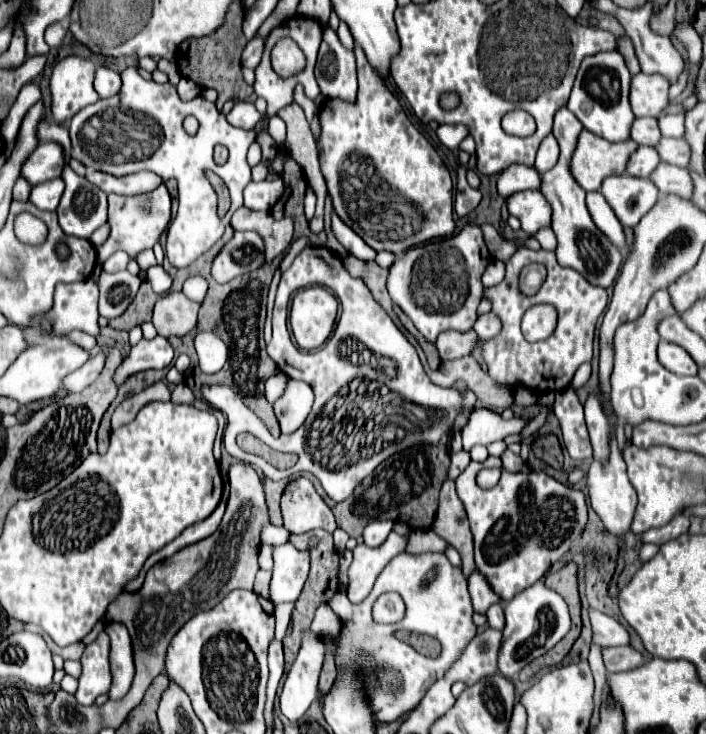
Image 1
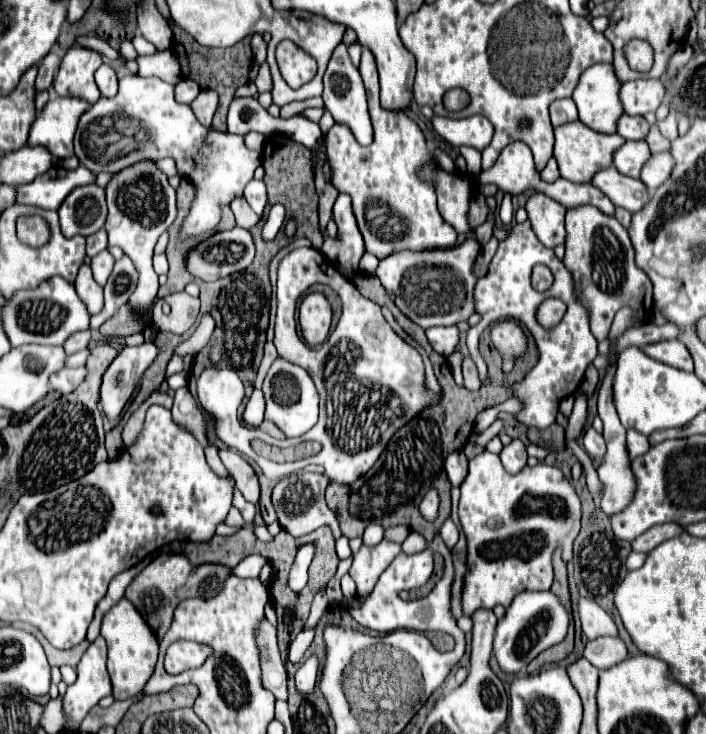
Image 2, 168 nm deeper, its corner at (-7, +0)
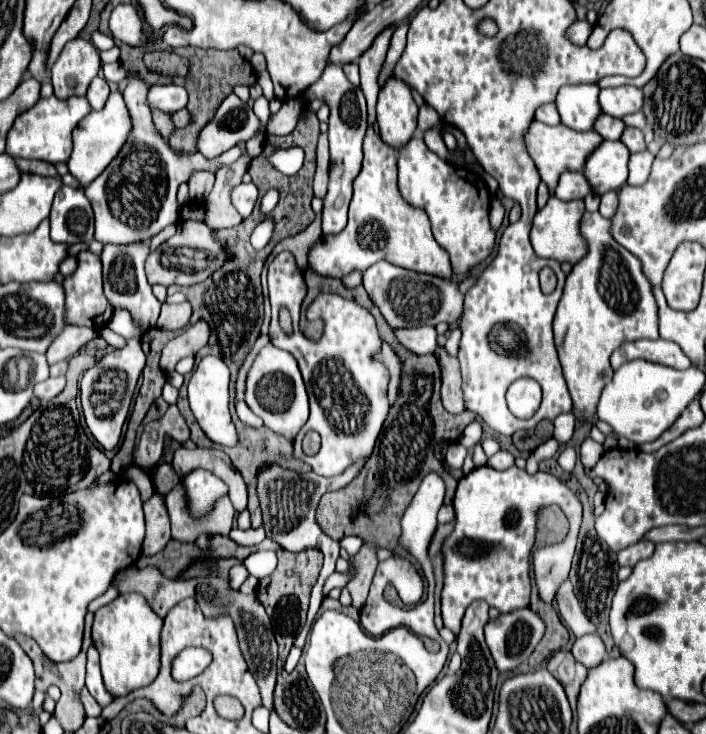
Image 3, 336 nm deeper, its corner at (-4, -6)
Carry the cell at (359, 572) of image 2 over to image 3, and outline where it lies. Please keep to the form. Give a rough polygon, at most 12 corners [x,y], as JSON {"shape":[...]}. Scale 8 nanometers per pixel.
{"shape":[[349,560],[347,572],[333,572],[327,578],[325,594],[331,588],[345,588],[355,576],[357,568]]}

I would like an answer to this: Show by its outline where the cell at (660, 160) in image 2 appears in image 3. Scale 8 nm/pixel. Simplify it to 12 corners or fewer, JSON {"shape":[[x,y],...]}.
{"shape":[[649,150],[631,154],[631,186],[649,180],[655,156]]}

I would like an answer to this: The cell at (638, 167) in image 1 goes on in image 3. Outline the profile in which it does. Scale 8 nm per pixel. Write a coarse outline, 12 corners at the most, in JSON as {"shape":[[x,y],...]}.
{"shape":[[603,142],[583,174],[595,194],[627,184],[629,148]]}

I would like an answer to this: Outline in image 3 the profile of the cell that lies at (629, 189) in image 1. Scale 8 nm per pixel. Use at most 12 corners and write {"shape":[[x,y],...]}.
{"shape":[[563,172],[555,196],[585,198],[593,186],[581,172]]}

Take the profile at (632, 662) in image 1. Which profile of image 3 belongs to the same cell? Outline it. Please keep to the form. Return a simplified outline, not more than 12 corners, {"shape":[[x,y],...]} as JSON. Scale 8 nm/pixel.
{"shape":[[597,634],[577,638],[571,652],[585,668],[607,658]]}

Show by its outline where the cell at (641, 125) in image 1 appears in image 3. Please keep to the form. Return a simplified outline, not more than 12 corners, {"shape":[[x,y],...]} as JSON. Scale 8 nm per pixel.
{"shape":[[601,114],[595,132],[605,140],[621,140],[625,122]]}

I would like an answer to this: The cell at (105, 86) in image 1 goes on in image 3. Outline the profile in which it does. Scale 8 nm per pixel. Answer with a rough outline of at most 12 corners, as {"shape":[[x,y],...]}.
{"shape":[[93,78],[87,100],[93,110],[101,110],[109,96],[107,80]]}

